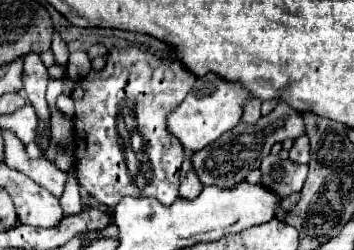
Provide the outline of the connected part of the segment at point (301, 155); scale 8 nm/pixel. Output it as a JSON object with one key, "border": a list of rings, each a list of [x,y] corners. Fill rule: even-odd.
{"border":[[[300,136],[294,146],[290,148],[290,160],[292,162],[298,162],[298,164],[308,164],[308,156],[310,156],[310,150],[308,150],[308,138],[306,136]]]}

